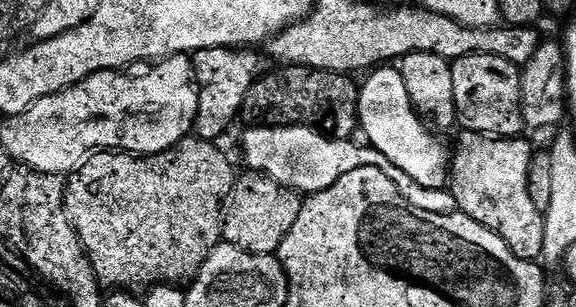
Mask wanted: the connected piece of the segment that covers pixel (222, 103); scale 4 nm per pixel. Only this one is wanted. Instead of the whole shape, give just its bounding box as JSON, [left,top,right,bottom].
[192,47,266,140]

